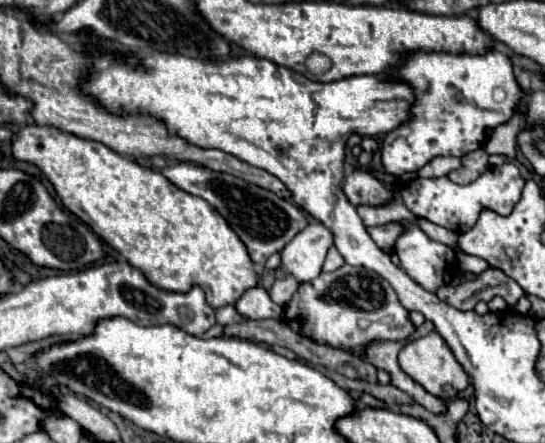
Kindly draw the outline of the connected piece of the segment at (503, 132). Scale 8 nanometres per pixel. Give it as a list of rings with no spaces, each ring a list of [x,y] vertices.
[[[516,113],[506,125],[500,125],[492,131],[488,143],[484,145],[484,149],[492,155],[492,153],[500,153],[500,155],[506,155],[508,159],[514,159],[516,157],[516,135],[520,133],[522,129],[522,119],[520,119],[520,113]]]

